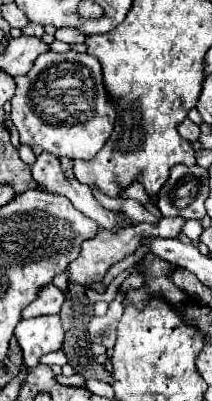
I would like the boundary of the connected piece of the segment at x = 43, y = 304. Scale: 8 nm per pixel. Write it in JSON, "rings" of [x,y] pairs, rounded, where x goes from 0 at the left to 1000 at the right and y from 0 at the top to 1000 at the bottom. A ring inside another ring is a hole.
{"rings":[[[217,708],[189,718],[179,743],[142,763],[113,768],[104,793],[160,793],[160,788],[198,788],[198,783],[274,783],[292,753],[302,753],[302,733],[255,708]]]}

